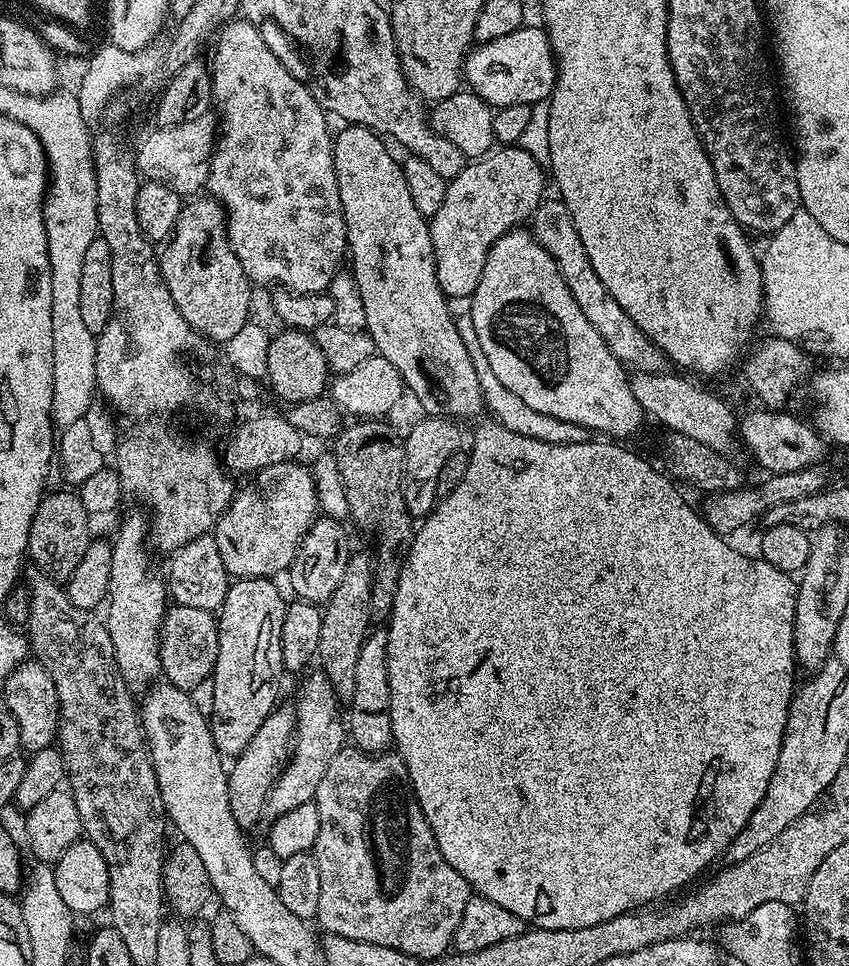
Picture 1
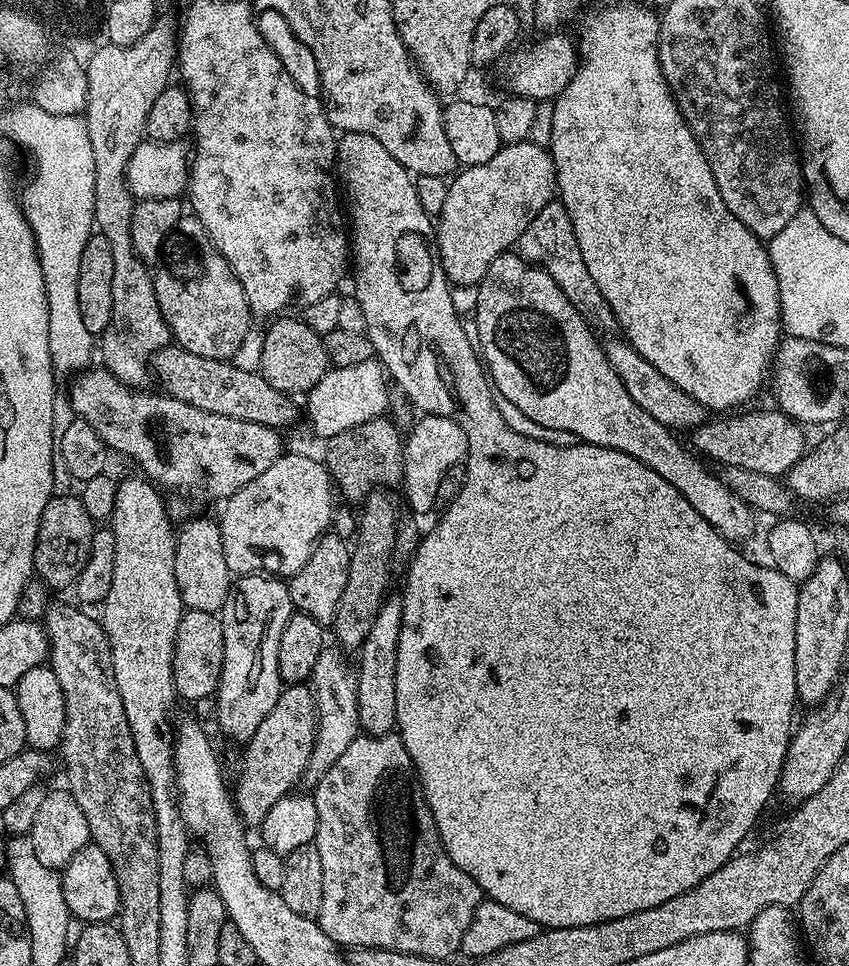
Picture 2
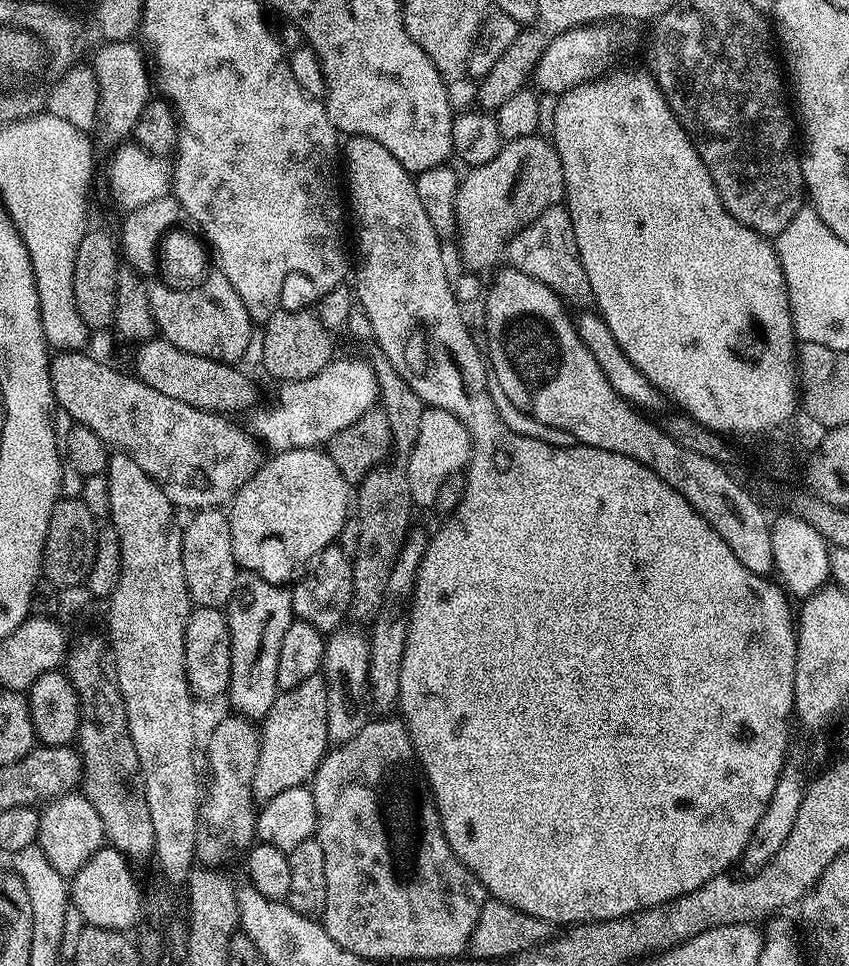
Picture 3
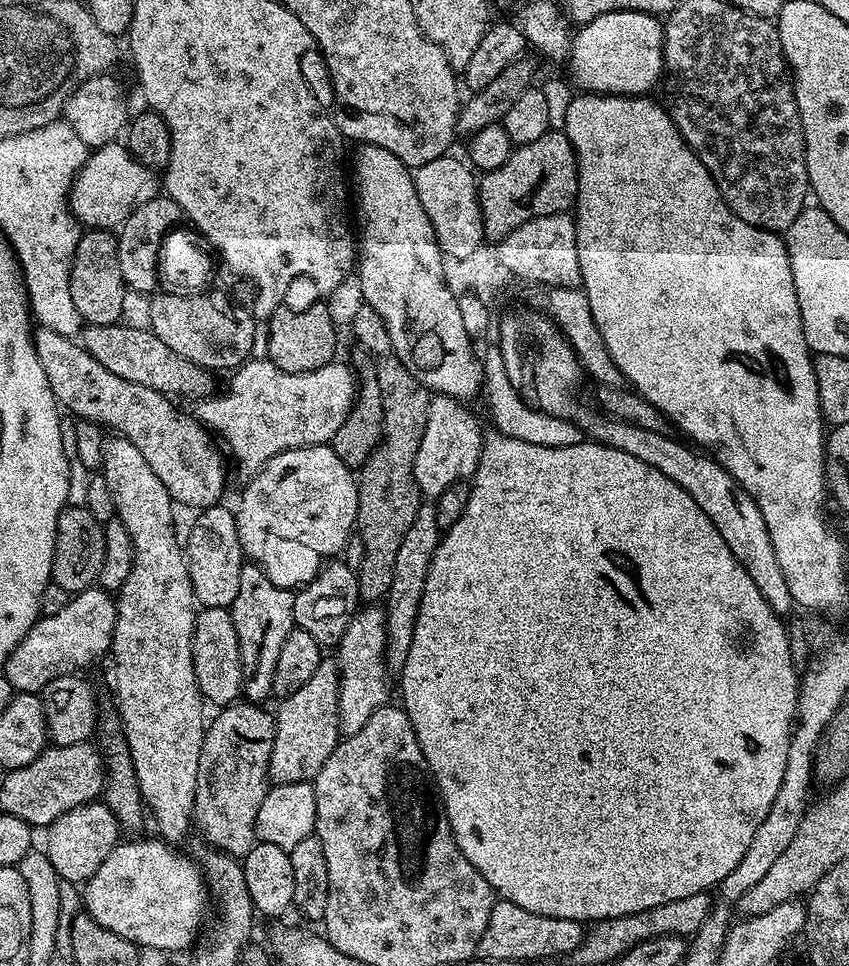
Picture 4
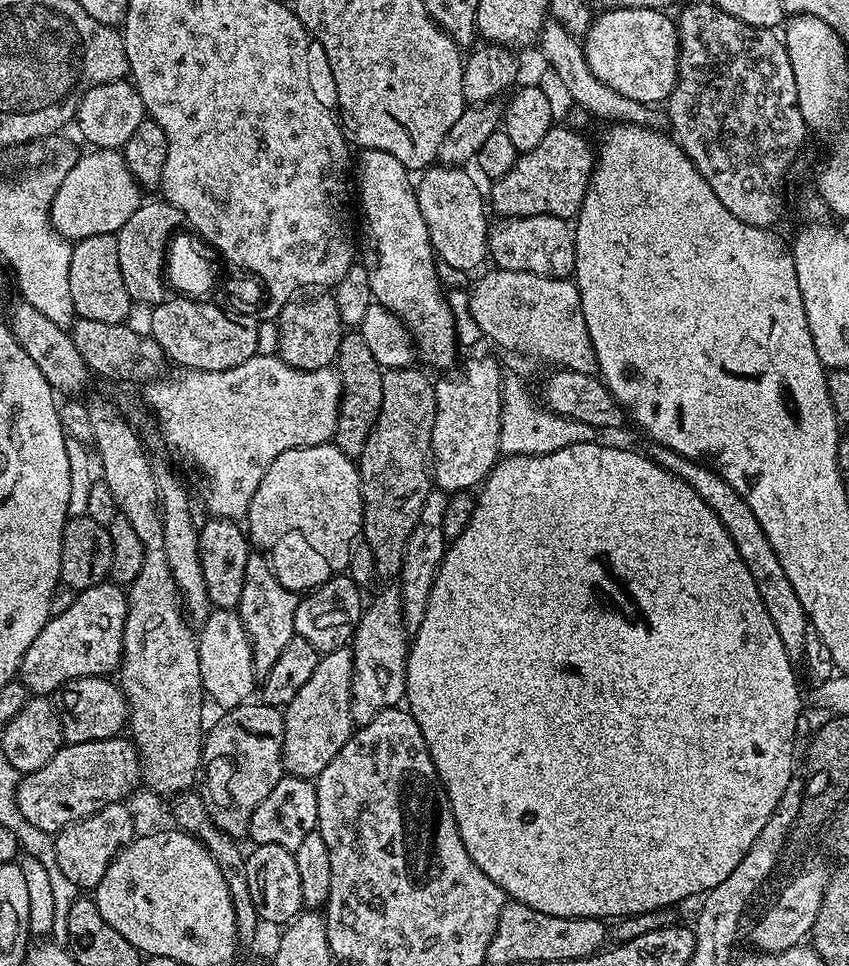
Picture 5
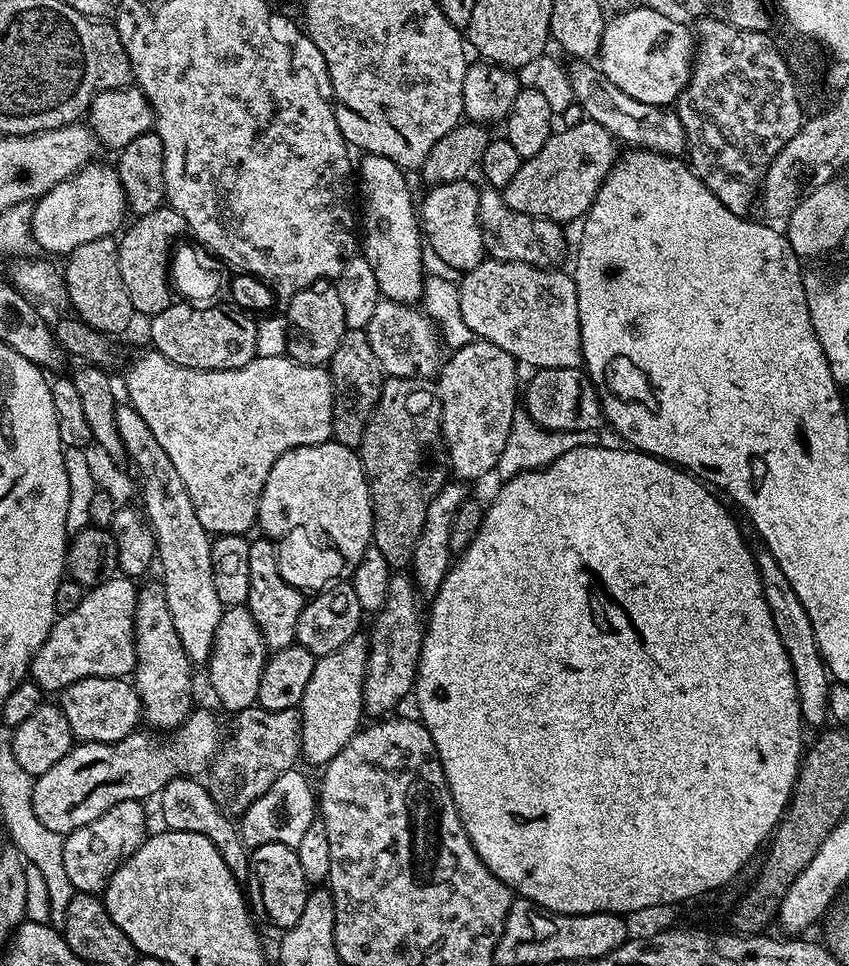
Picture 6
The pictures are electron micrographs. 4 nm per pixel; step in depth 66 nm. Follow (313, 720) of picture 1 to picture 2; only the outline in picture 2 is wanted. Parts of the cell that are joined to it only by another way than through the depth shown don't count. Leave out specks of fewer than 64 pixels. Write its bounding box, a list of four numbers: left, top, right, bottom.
[303,646,361,786]

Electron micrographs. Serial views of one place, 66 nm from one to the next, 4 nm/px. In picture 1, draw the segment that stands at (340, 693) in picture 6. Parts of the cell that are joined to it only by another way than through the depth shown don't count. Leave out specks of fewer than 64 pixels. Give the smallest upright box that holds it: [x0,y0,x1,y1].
[228,706,296,830]

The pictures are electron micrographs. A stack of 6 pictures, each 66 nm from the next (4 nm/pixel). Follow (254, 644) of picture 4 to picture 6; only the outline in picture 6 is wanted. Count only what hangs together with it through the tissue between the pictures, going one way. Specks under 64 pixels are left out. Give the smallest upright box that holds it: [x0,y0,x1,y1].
[246,540,306,652]

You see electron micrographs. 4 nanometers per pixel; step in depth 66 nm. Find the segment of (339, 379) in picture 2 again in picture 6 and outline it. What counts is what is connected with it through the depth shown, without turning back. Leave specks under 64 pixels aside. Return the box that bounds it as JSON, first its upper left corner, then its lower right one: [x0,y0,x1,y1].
[124,350,332,537]

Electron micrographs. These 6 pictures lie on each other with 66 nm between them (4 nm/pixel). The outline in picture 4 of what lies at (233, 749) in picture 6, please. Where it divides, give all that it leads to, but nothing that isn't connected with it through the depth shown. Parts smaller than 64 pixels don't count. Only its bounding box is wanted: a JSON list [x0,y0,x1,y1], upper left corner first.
[193,702,276,858]

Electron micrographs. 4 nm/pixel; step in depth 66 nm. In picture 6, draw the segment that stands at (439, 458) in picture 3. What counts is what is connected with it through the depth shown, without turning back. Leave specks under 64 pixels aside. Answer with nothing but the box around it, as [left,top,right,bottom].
[438,338,518,482]

